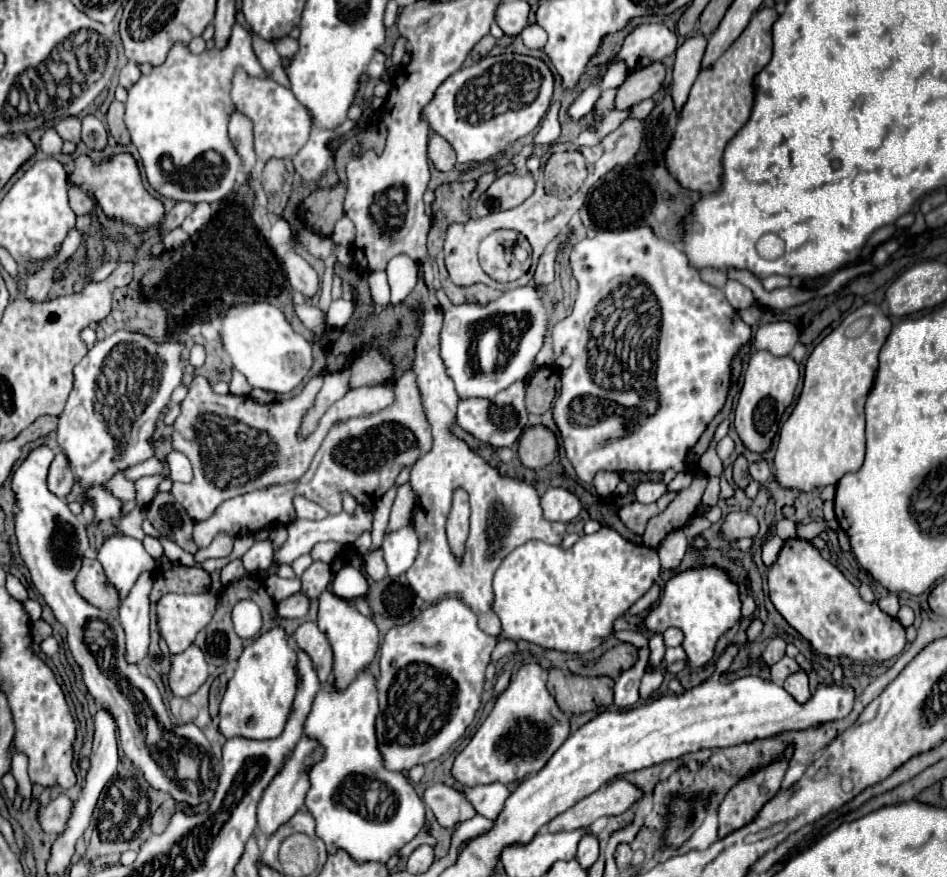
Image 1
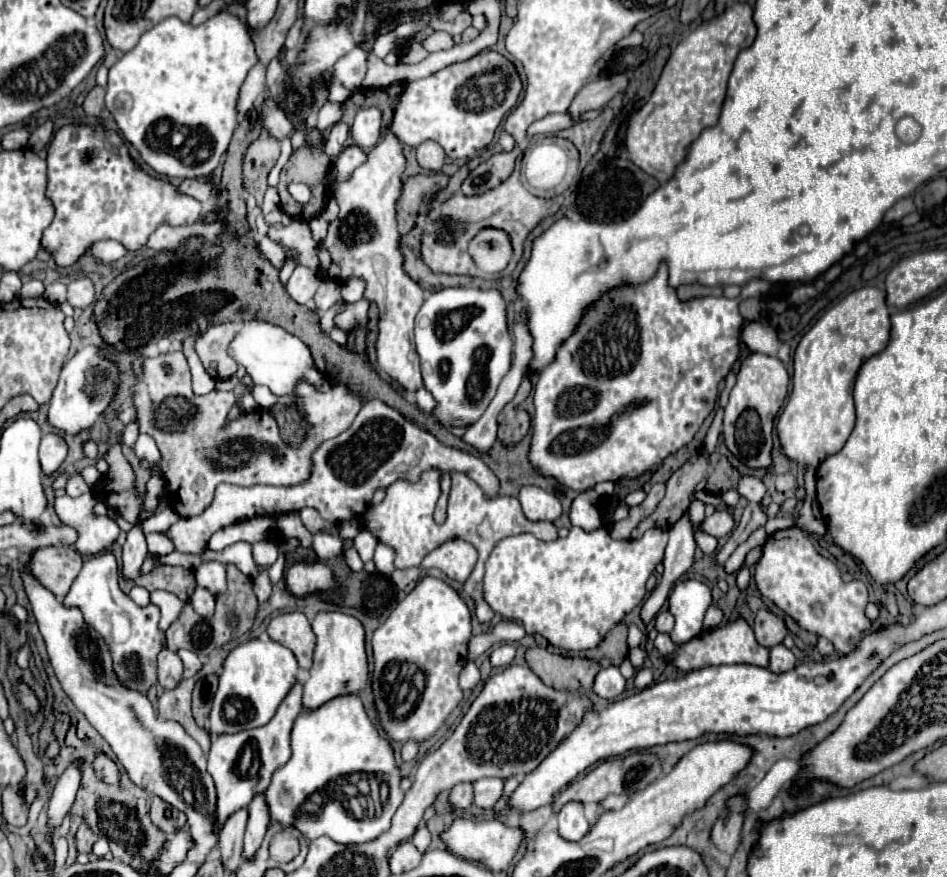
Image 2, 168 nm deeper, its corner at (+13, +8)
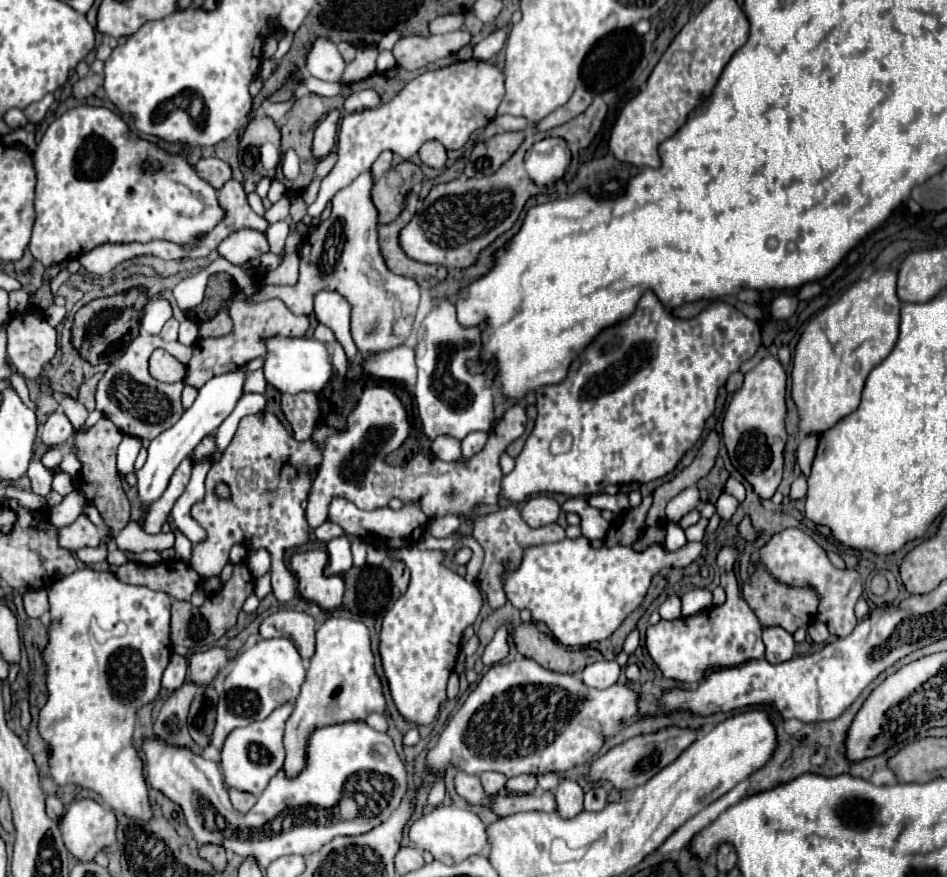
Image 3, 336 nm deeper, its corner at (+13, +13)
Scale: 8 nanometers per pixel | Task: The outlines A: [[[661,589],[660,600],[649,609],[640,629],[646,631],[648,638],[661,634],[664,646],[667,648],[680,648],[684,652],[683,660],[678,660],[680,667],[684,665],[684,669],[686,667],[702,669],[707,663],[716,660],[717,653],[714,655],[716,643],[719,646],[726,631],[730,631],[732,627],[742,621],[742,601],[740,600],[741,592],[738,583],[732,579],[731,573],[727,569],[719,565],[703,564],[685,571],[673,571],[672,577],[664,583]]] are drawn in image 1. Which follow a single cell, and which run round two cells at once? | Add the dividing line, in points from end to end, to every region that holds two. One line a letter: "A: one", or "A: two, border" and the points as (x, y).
A: two, border (660, 633), (668, 627), (676, 627), (683, 637), (680, 647)

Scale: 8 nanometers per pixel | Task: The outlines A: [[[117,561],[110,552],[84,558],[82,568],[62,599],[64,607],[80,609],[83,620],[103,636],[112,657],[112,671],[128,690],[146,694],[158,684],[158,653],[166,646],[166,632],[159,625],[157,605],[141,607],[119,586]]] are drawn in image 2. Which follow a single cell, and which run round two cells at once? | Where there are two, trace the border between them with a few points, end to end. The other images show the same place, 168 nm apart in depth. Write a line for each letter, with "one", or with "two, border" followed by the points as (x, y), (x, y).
A: one

